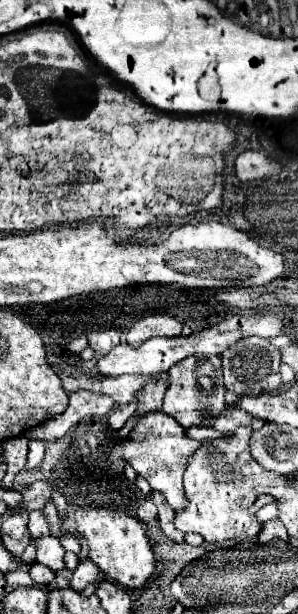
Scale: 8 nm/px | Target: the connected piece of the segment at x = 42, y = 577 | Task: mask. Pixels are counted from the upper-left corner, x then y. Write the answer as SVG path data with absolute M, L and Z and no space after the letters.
M34 564L32 566L32 570L30 570L30 576L32 576L32 580L38 584L38 586L52 586L52 584L56 584L54 580L56 580L56 574L50 570L50 568L42 568L42 564Z

